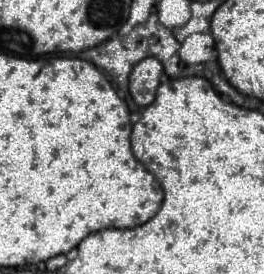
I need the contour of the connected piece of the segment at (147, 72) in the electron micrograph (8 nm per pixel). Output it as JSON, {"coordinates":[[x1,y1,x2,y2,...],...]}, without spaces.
{"coordinates":[[153,56,143,58,129,76,129,93,139,108,149,106,155,100,157,88,161,83,163,66]]}

